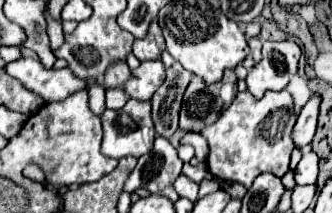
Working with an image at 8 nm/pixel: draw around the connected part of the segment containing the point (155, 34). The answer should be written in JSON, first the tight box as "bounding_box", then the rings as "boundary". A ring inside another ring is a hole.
{"bounding_box":[132,21,164,61],"boundary":[[[152,21],[146,37],[134,41],[134,51],[132,51],[132,53],[134,53],[140,61],[150,61],[150,59],[160,59],[162,51],[164,51],[162,29],[158,27],[158,21]]]}

